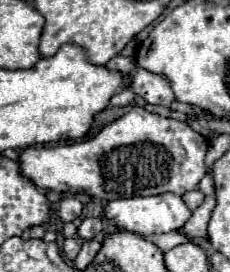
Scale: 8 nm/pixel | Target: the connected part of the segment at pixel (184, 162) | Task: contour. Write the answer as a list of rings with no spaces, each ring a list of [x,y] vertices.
[[[132,107],[126,115],[104,125],[100,133],[92,139],[84,139],[68,145],[56,145],[56,147],[22,149],[18,155],[18,169],[20,175],[28,177],[40,189],[50,189],[56,193],[86,193],[102,201],[134,197],[134,195],[160,195],[166,191],[174,195],[184,195],[186,191],[198,189],[198,183],[206,173],[204,167],[206,151],[208,151],[208,139],[204,139],[194,129],[190,129],[186,123],[148,113],[142,107]]]

